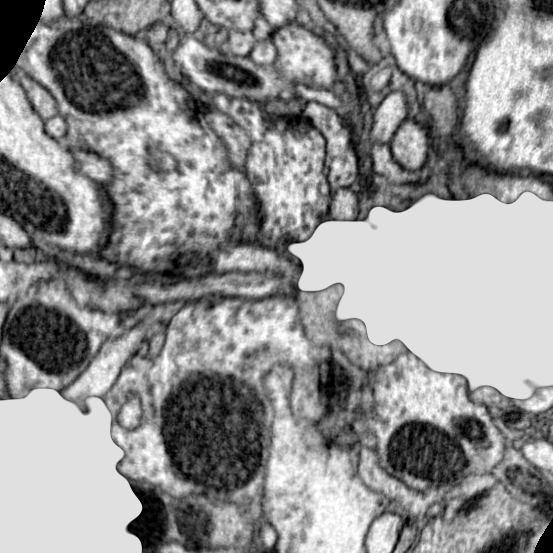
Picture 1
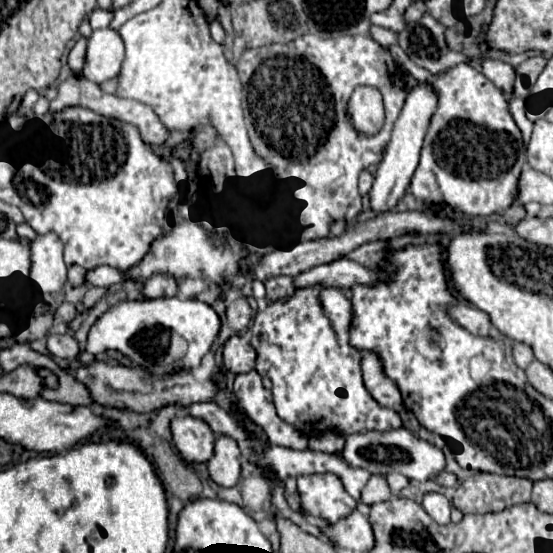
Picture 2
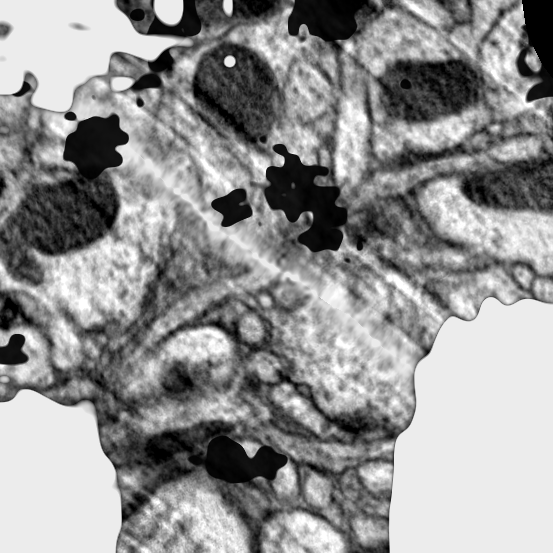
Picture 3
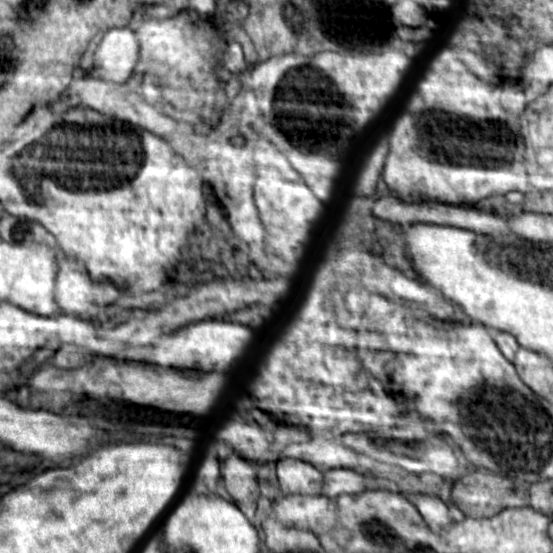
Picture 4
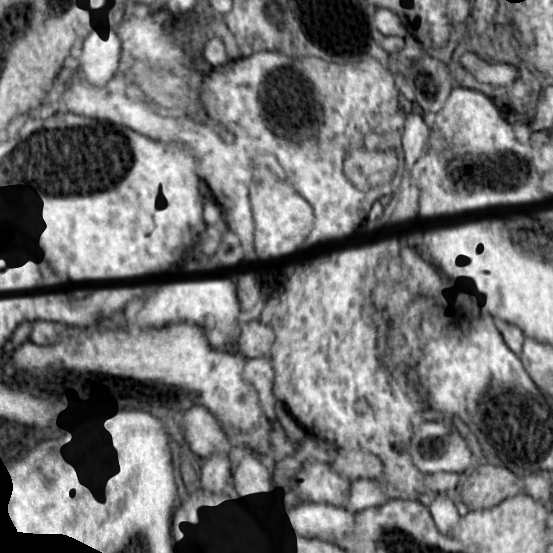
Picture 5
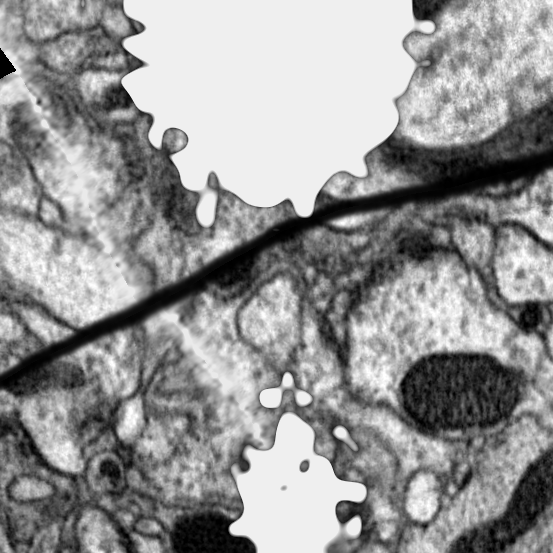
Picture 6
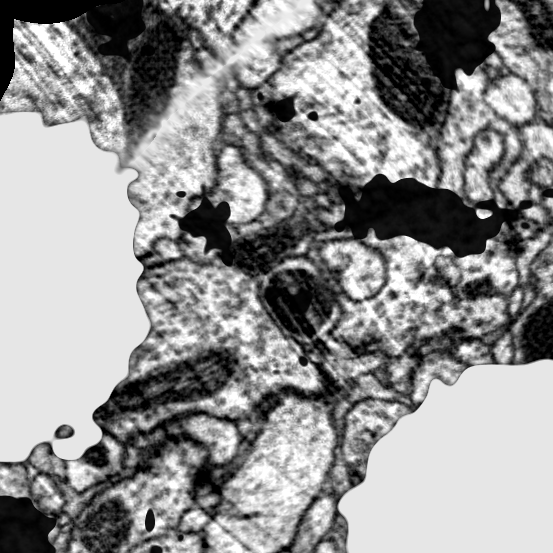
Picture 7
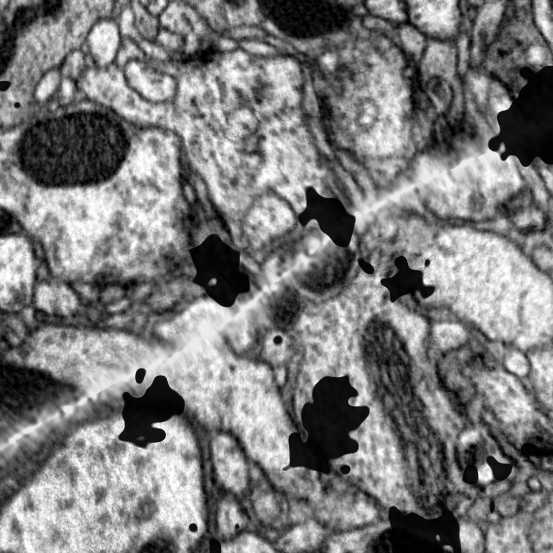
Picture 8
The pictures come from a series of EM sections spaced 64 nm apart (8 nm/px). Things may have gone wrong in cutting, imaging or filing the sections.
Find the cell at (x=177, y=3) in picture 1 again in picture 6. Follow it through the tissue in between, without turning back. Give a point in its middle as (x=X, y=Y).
(x=114, y=21)

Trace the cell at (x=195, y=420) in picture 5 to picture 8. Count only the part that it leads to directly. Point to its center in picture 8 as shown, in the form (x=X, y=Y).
(x=232, y=473)

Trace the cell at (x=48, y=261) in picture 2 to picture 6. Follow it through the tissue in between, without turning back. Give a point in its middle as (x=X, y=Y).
(x=474, y=238)

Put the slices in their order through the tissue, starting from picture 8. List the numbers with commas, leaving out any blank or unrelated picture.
8, 7, 6, 5, 4, 3, 2, 1

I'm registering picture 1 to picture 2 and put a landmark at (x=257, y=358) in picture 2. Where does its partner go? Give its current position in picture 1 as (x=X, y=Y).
(x=326, y=196)

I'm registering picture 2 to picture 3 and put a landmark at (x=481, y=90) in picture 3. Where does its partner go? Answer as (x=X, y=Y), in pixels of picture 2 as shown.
(x=527, y=165)

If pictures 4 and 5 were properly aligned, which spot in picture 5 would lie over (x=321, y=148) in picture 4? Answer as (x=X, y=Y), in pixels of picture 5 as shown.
(x=304, y=147)

